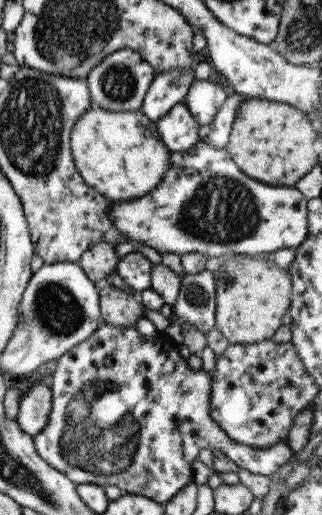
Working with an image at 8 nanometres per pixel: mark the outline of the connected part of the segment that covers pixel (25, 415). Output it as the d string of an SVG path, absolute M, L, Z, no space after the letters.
M48 379L25 386L19 402L16 423L33 438L45 428L52 411L52 392Z

